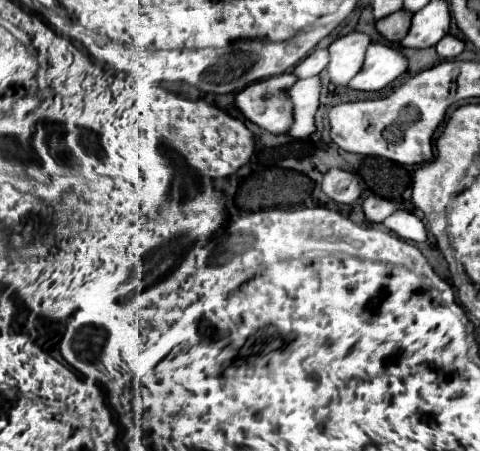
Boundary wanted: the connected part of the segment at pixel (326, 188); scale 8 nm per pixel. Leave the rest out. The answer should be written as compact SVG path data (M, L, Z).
M331 168L321 182L321 190L337 204L353 204L361 196L361 184L351 172Z

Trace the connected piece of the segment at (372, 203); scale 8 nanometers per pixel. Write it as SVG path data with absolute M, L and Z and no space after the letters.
M371 194L363 200L363 212L365 212L365 218L369 222L383 222L395 210L397 210L397 206L391 200L385 200L385 198L375 196L375 194Z

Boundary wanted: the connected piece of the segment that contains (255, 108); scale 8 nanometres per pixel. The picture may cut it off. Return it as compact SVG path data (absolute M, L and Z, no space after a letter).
M279 74L249 84L235 94L235 106L241 114L271 134L285 134L293 122L293 106L287 88L297 82L293 74Z

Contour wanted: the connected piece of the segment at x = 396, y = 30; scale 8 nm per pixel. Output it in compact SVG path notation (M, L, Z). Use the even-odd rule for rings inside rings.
M403 10L391 14L389 18L381 18L381 20L375 22L377 32L389 42L403 40L409 26L411 26L411 12L403 12Z

